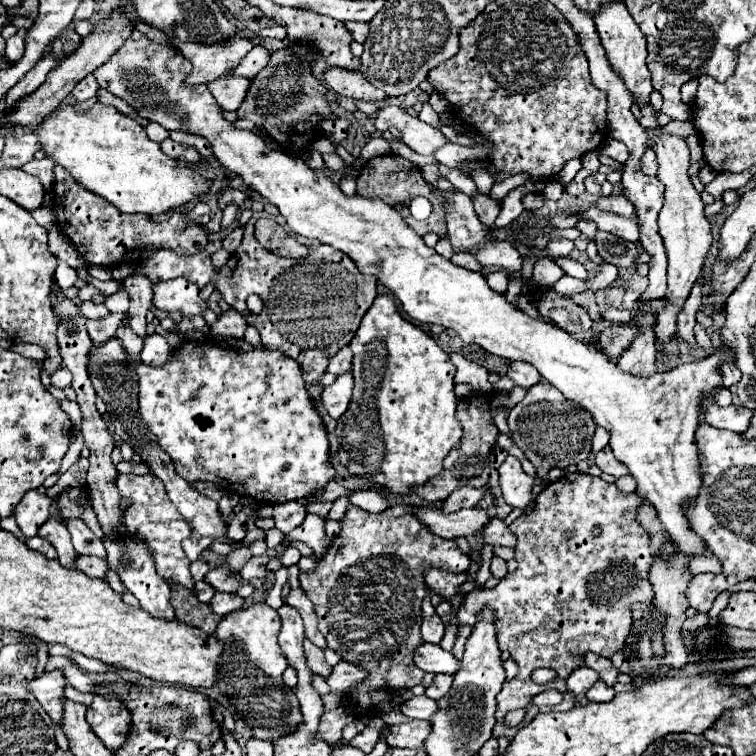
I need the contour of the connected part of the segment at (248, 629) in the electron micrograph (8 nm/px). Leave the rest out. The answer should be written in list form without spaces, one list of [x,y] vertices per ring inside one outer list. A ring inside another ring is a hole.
[[[256,603],[228,613],[216,629],[216,639],[224,643],[216,687],[228,697],[232,707],[238,711],[238,717],[244,719],[244,723],[252,729],[252,737],[272,743],[278,741],[280,735],[294,733],[296,727],[302,725],[302,713],[294,689],[280,685],[288,659],[278,647],[278,629],[280,617],[276,609],[268,607],[266,603]]]

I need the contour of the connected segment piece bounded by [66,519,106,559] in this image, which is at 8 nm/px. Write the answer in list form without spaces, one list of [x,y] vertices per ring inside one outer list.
[[[82,519],[68,521],[66,525],[72,535],[72,545],[80,555],[94,555],[94,557],[106,559],[106,549],[102,545],[102,539],[94,531],[90,531]]]

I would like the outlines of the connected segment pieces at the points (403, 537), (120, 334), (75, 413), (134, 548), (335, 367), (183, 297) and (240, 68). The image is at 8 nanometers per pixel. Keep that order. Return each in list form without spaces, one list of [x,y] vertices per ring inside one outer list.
[[[350,505],[340,519],[340,533],[332,539],[326,555],[318,561],[318,567],[310,573],[300,573],[300,587],[314,603],[318,615],[318,631],[326,637],[328,647],[340,653],[344,661],[350,661],[364,669],[368,677],[360,685],[346,693],[348,709],[356,717],[376,715],[382,701],[390,701],[392,693],[412,689],[414,685],[432,685],[432,673],[426,673],[414,665],[414,651],[422,645],[420,623],[422,623],[422,599],[428,593],[424,571],[430,567],[460,573],[470,569],[470,557],[464,555],[456,541],[436,537],[414,513],[410,505],[394,505],[382,513],[370,513]]]
[[[120,327],[120,329],[116,331],[116,337],[120,339],[122,347],[124,347],[130,355],[140,355],[142,345],[144,345],[144,339],[142,339],[142,337],[136,337],[136,333],[132,333],[132,329]]]
[[[66,399],[61,402],[61,407],[69,416],[73,429],[79,429],[82,423],[82,413],[77,402]]]
[[[122,533],[128,543],[128,555],[124,557],[124,567],[118,571],[126,589],[140,601],[142,609],[148,611],[156,619],[172,621],[174,609],[170,605],[170,587],[156,573],[150,553],[144,545],[136,545],[130,541],[128,533]]]
[[[340,347],[340,351],[334,357],[330,357],[328,371],[334,375],[340,375],[350,369],[352,369],[352,351],[350,351],[350,347]]]
[[[172,279],[154,285],[154,305],[164,313],[178,311],[182,317],[204,315],[208,309],[206,301],[200,297],[200,289],[186,279]]]
[[[254,45],[254,49],[242,59],[240,65],[236,65],[234,71],[228,71],[228,75],[242,75],[242,77],[254,77],[262,67],[266,67],[270,59],[270,51],[262,45]]]

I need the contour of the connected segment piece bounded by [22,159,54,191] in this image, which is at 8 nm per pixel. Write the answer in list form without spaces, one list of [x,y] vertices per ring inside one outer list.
[[[32,159],[32,161],[26,163],[22,169],[24,169],[26,173],[38,177],[40,183],[46,187],[46,191],[52,191],[52,189],[54,189],[54,163],[52,163],[50,159],[42,159],[42,161]]]

